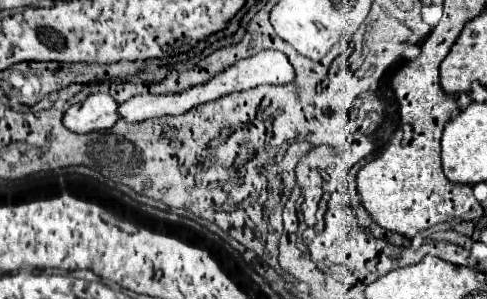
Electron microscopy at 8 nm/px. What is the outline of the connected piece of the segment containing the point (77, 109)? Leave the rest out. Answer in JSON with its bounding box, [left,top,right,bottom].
[64,93,118,133]

